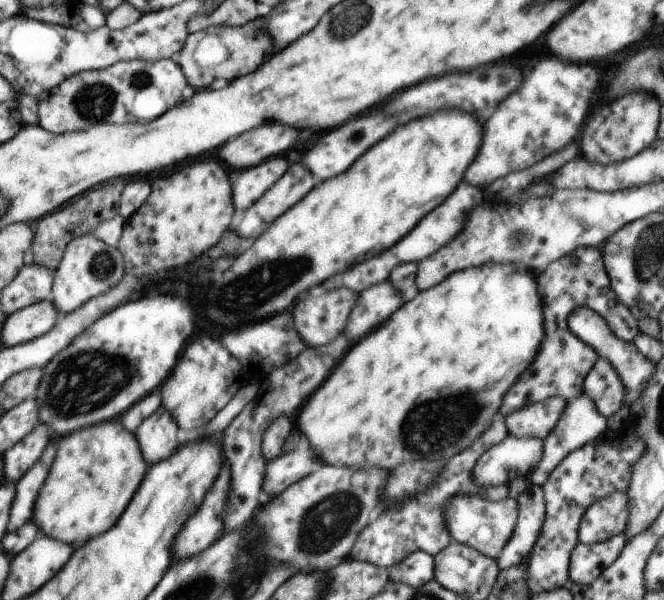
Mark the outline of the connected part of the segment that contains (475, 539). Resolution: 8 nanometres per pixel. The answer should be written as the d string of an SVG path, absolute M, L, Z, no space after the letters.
M454 495L446 507L443 517L447 529L454 541L475 548L479 553L496 559L499 552L513 535L518 518L518 503L516 499L506 497L501 501L491 501L476 495Z

